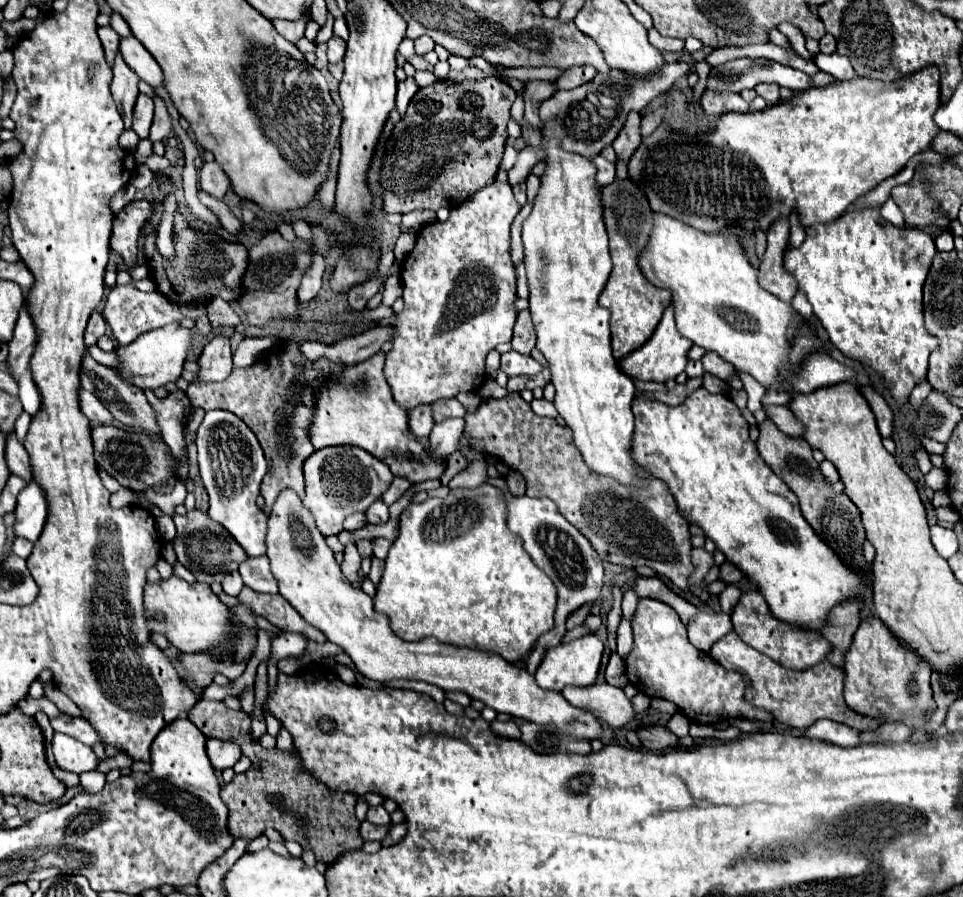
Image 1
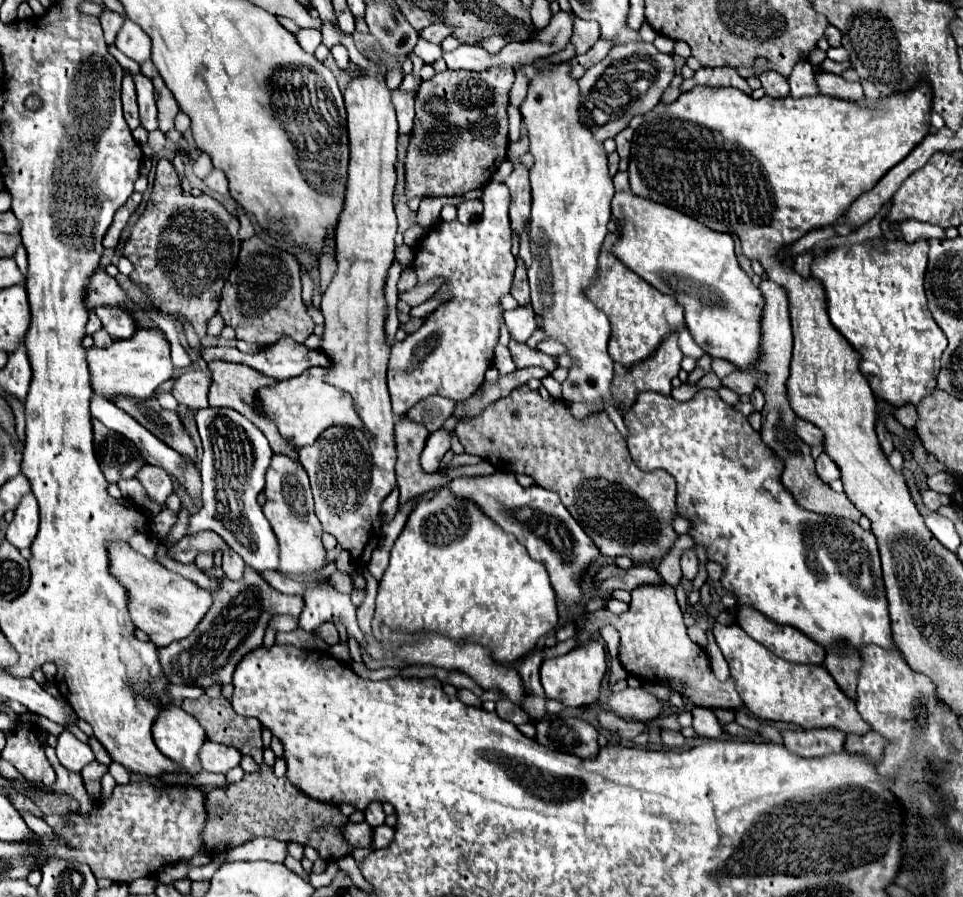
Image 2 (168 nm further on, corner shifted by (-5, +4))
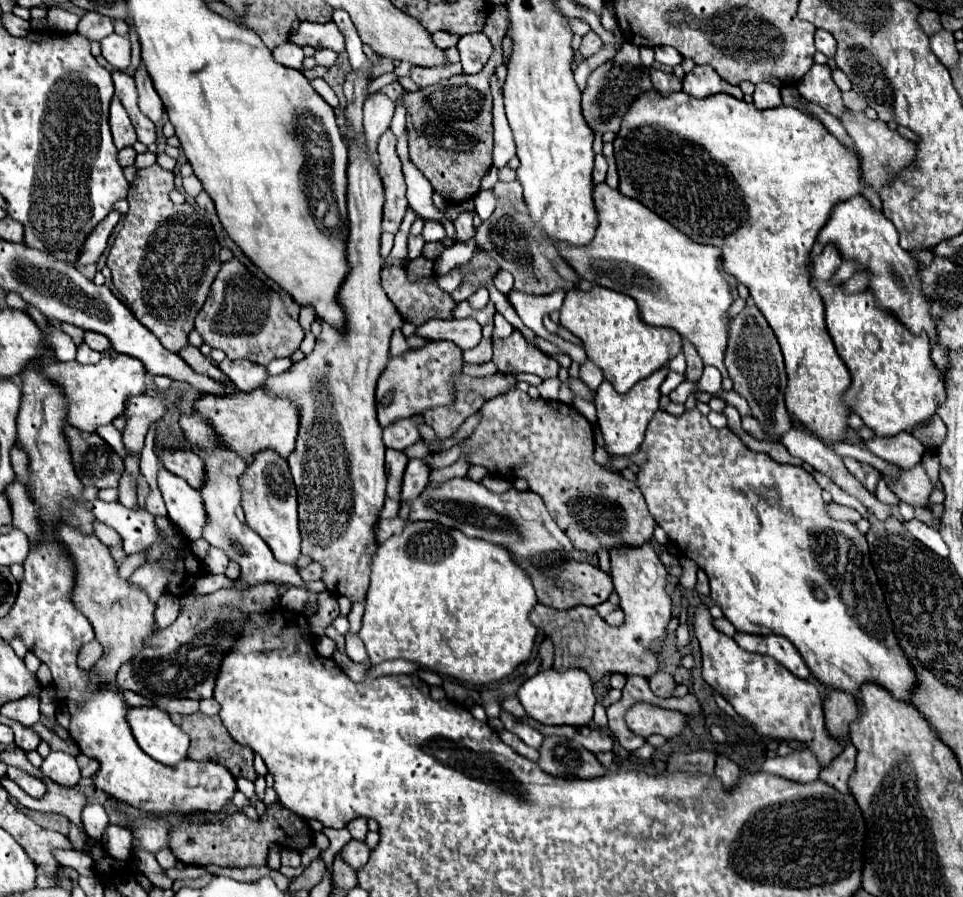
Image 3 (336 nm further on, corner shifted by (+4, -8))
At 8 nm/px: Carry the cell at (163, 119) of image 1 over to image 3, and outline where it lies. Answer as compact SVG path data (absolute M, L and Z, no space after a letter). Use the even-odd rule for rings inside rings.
M141 64L141 68L135 74L135 82L137 82L137 90L139 90L139 108L141 108L141 112L151 122L157 124L163 118L165 110L163 110L163 102L161 102L159 94L155 92L155 88L151 84L151 78L149 78L149 74L147 74L143 64Z

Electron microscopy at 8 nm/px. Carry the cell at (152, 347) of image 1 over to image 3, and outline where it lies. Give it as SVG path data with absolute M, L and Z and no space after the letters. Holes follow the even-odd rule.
M105 354L97 364L79 364L73 362L49 362L45 366L45 374L55 380L69 398L67 422L79 430L93 432L101 424L109 424L117 416L125 412L125 404L129 396L145 394L145 378L147 370L141 360L125 356L125 354Z

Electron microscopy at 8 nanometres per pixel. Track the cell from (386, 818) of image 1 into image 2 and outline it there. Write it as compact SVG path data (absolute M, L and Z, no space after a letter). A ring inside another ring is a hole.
M372 802L368 808L366 808L366 824L370 826L380 826L384 824L384 812L382 812L382 804L380 802Z

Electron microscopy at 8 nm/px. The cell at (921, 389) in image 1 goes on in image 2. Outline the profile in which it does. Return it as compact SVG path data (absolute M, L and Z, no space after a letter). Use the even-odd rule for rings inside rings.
M902 406L900 410L894 410L894 418L906 426L906 428L912 428L916 424L916 408L914 406Z

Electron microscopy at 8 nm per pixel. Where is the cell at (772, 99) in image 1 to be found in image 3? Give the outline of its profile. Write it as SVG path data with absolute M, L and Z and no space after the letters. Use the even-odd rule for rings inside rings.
M761 82L755 86L755 94L753 94L753 104L759 110L767 110L767 108L777 108L781 104L781 94L779 88L767 82Z

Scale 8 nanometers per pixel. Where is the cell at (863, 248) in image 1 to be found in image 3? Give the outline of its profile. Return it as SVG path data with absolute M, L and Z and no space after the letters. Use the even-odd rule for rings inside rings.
M811 280L811 286L823 298L829 336L853 378L845 402L861 416L865 426L877 436L895 436L931 418L937 406L945 402L945 386L931 360L929 336L909 332L893 312L877 306L869 290L845 294L845 286L833 280Z

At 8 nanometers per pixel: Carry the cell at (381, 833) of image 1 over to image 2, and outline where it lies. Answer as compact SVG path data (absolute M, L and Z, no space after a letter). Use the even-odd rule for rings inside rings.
M366 822L362 824L344 824L342 826L342 834L344 834L344 840L352 846L352 848L366 848L370 846L370 826Z

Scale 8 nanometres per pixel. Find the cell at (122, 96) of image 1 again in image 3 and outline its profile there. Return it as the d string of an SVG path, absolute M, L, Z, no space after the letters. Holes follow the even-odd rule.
M115 96L111 100L111 116L109 116L109 124L111 124L111 134L115 140L115 146L121 150L125 146L133 146L137 142L135 136L135 128L121 104L121 100Z

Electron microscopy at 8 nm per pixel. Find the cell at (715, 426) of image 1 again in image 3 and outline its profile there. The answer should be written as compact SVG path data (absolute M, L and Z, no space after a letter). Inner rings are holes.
M697 408L693 410L685 410L681 416L671 416L665 410L659 410L653 420L649 422L645 440L641 444L641 450L647 454L647 462L643 462L639 466L637 472L637 486L641 488L649 512L653 514L653 518L657 520L657 524L667 532L669 540L687 556L691 558L701 570L705 570L705 574L709 576L711 582L711 600L723 610L725 618L739 630L739 632L749 632L749 634L761 634L761 636L769 636L769 634L779 634L789 638L789 642L799 650L799 654L803 656L805 664L809 666L809 670L813 672L813 676L823 682L825 686L831 688L841 688L845 692L851 692L855 698L859 698L859 688L863 682L877 682L881 686L885 686L889 692L893 692L893 696L897 698L911 698L911 688L915 682L915 674L913 668L909 664L909 660L903 656L897 638L893 634L893 624L889 620L889 612L885 606L885 622L883 622L883 592L881 586L877 582L875 570L871 566L869 560L869 546L865 542L865 536L861 532L857 532L855 524L851 522L837 522L831 520L825 512L825 502L821 498L821 488L819 484L813 480L813 476L809 472L805 472L801 466L791 466L791 464L779 464L775 462L771 456L763 454L763 452L751 452L729 428L713 428L707 420L707 416L703 416ZM779 498L789 498L789 512L785 512L779 506Z

